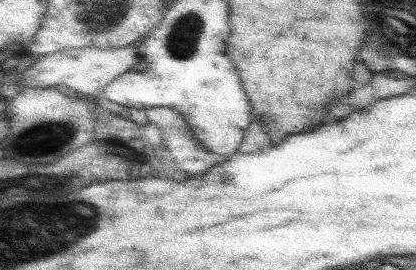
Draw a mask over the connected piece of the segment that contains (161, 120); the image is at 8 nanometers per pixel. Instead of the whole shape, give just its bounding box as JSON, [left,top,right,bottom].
[146,106,221,177]

